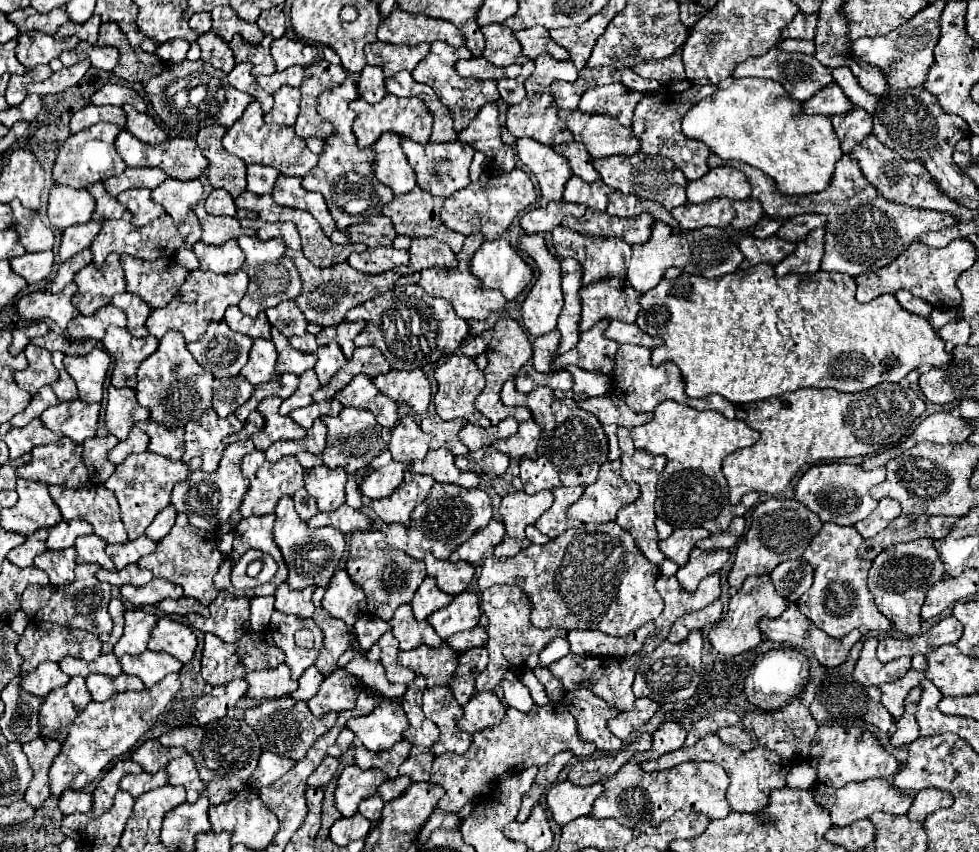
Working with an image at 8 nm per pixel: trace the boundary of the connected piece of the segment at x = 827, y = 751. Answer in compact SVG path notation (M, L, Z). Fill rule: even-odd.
M820 725L818 733L812 739L812 747L808 753L808 763L818 771L818 781L828 783L830 787L844 787L850 781L866 781L876 777L890 777L898 769L898 761L890 755L878 739L870 731L862 731L858 727L826 727Z

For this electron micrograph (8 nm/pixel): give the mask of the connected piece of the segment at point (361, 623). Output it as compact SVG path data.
M362 617L358 619L358 623L354 623L354 629L356 629L358 641L354 641L352 647L368 651L386 631L390 631L390 625L386 621L378 621L376 617Z

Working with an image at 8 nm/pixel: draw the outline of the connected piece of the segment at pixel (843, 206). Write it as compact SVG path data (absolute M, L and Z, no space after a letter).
M710 153L708 157L708 167L722 167L722 165L732 165L738 171L742 171L752 187L752 199L762 203L762 209L768 217L772 219L790 219L802 213L822 213L828 217L828 223L824 227L826 239L824 239L824 259L822 259L822 269L824 271L838 271L838 273L848 273L852 277L866 273L866 271L876 271L894 259L902 255L902 249L906 249L910 243L918 239L918 235L928 233L928 231L938 231L950 225L956 225L958 221L940 211L930 211L930 209L912 209L906 205L896 205L886 201L882 195L874 197L874 187L866 181L862 175L858 163L850 157L844 155L836 163L834 171L834 181L832 185L822 191L822 193L810 193L810 195L780 195L774 187L774 181L768 175L762 175L762 171L746 165L746 163L724 163L724 159L718 159L718 155Z

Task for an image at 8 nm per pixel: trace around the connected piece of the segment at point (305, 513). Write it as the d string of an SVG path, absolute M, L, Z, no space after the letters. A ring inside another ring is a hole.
M298 489L296 493L294 493L294 507L296 507L296 511L298 511L298 515L302 515L302 519L304 521L308 521L308 519L312 519L316 513L318 513L318 507L316 507L316 503L314 503L314 499L308 495L308 491L306 489Z

